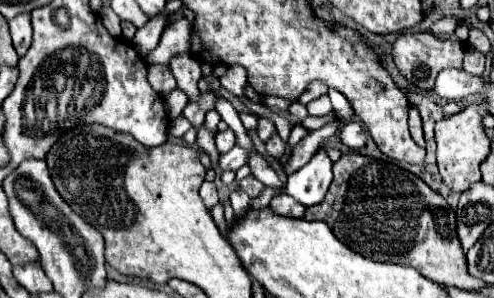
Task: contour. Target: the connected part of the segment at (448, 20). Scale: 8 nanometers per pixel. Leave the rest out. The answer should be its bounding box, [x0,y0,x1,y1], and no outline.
[431,16,459,36]

